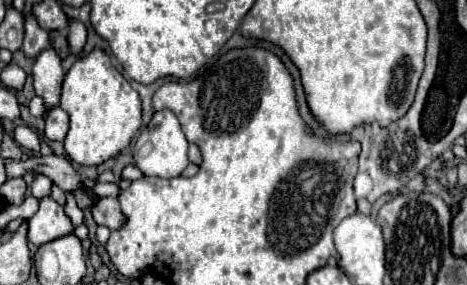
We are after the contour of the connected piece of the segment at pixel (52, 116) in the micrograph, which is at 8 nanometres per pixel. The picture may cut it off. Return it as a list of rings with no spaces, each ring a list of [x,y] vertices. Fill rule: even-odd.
[[[61,107],[49,111],[49,117],[45,121],[45,137],[49,141],[63,141],[67,129],[69,129],[69,115]]]

